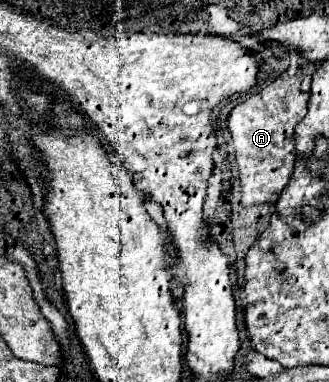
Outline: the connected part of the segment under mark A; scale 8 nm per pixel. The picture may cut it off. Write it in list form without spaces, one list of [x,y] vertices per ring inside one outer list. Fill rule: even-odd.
[[[296,68],[294,74],[290,70],[282,72],[270,84],[262,86],[256,94],[244,98],[238,106],[234,106],[232,112],[226,118],[226,130],[232,136],[236,164],[238,164],[238,172],[240,172],[240,192],[242,192],[240,204],[242,206],[276,204],[276,200],[280,198],[280,192],[286,188],[286,184],[290,182],[290,178],[294,174],[296,162],[302,160],[302,156],[296,150],[296,132],[294,132],[294,128],[306,114],[310,94],[300,90],[300,80],[302,80],[302,68]]]

